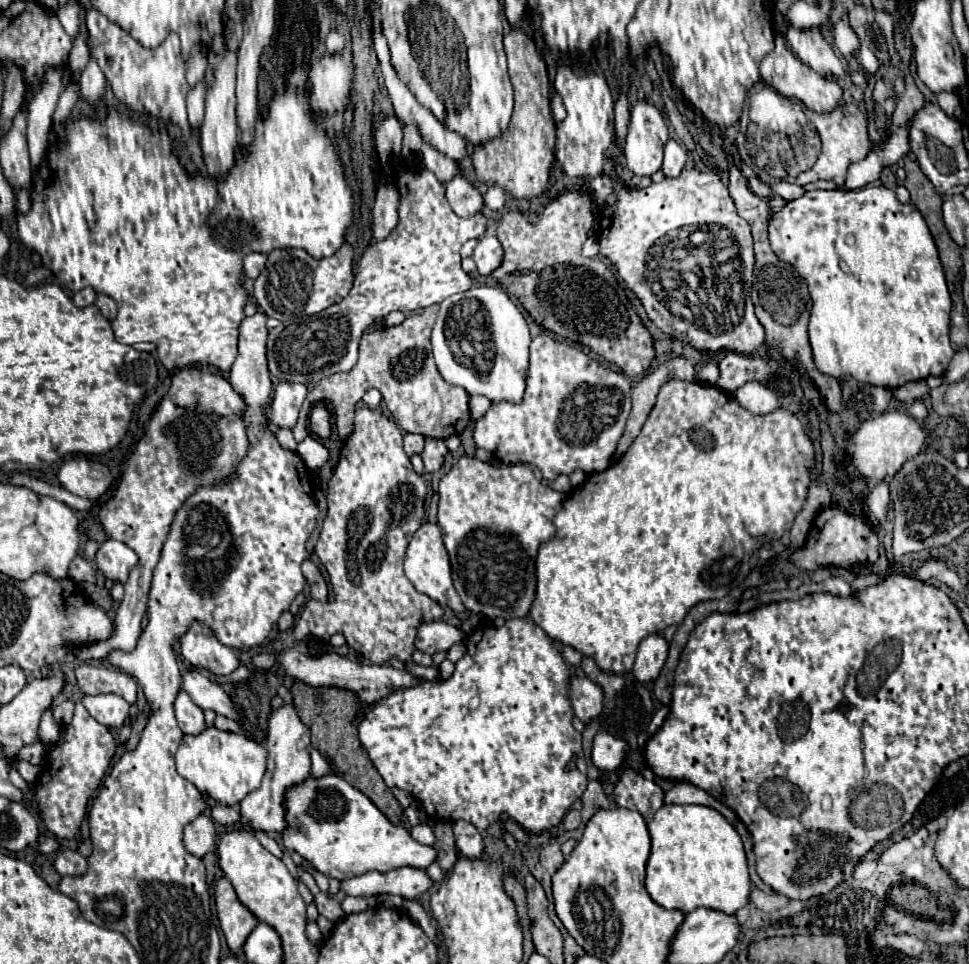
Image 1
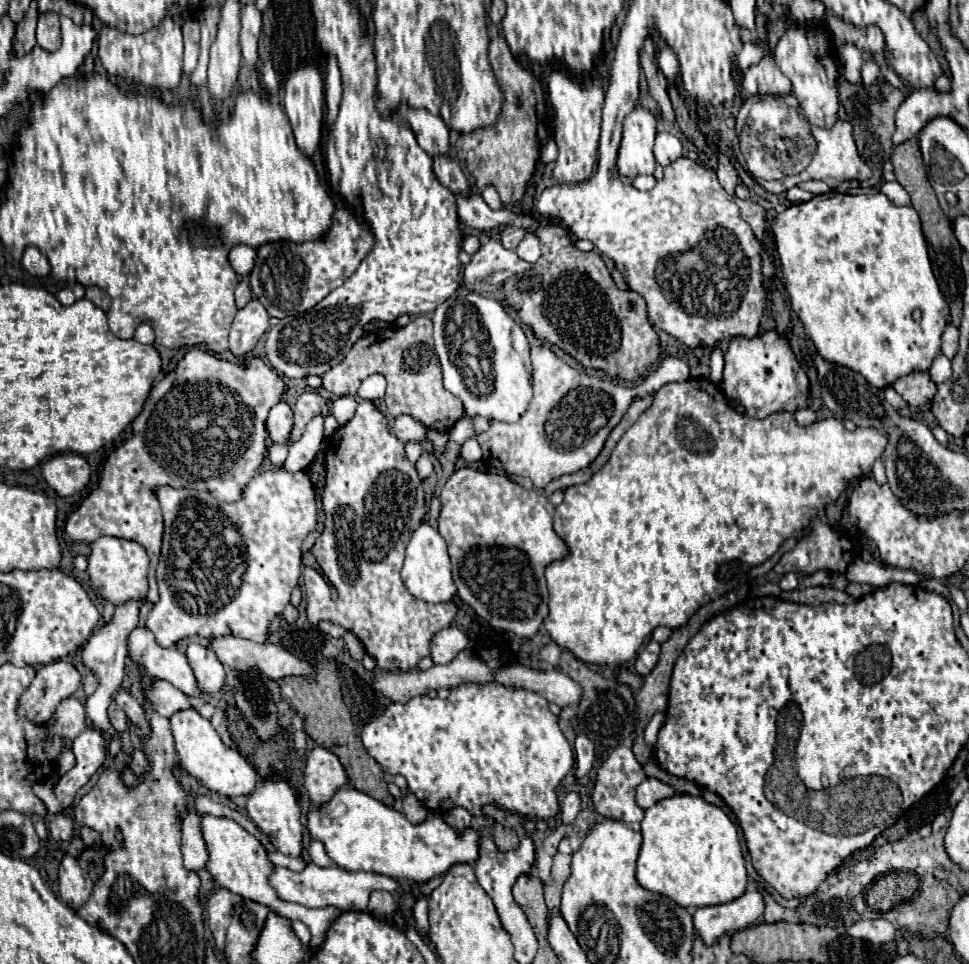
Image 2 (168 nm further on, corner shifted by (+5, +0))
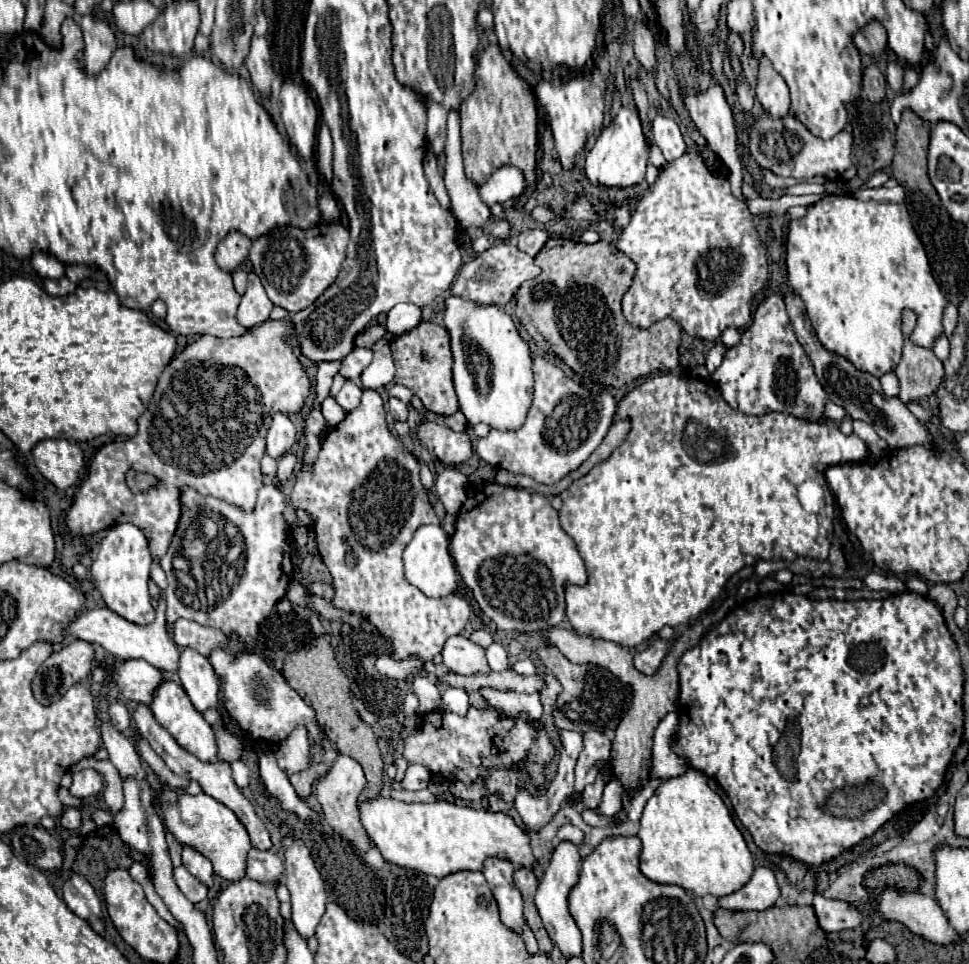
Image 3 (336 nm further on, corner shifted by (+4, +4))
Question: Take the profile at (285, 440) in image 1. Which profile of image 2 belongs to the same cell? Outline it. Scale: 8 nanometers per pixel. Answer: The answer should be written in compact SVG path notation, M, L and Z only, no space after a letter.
M273 444L269 446L269 458L273 462L273 466L281 466L287 458L287 452L289 452L289 446L287 444Z

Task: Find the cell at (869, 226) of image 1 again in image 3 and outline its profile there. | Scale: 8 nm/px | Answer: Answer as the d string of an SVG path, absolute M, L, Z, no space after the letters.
M828 194L824 196L820 202L812 204L808 208L808 214L800 220L792 220L790 226L788 226L788 254L786 254L786 266L788 266L788 280L790 280L790 286L794 288L794 292L802 298L804 306L806 306L806 314L812 322L812 328L818 336L818 340L822 342L822 346L834 354L840 354L844 356L846 360L850 360L858 370L862 372L870 372L874 376L882 376L890 370L896 368L896 364L900 362L900 356L902 356L902 328L900 328L900 314L904 308L910 308L914 310L914 314L918 316L918 322L916 322L916 328L914 332L910 334L910 340L916 344L916 346L922 346L922 348L932 348L934 340L944 332L942 328L942 310L946 308L948 300L944 298L944 294L940 292L934 276L930 274L930 264L928 264L928 258L926 258L926 252L924 252L924 246L922 242L918 240L912 224L910 224L910 216L908 216L908 210L904 204L892 204L892 202L864 202L864 200L858 200L858 198L852 198L852 196L836 196L836 194Z

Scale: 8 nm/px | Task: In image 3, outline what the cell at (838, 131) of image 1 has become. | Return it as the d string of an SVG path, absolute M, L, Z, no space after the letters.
M798 130L798 136L802 136L802 152L798 152L798 156L794 156L794 160L790 160L790 164L774 164L774 160L766 160L766 156L762 156L762 152L758 152L758 148L754 148L754 158L758 160L758 164L762 168L770 168L772 172L776 172L780 176L792 176L798 180L820 174L832 182L848 182L850 178L856 176L856 166L850 160L850 152L852 152L852 134L850 132L842 130L832 140L820 140L820 138L812 136L808 130Z

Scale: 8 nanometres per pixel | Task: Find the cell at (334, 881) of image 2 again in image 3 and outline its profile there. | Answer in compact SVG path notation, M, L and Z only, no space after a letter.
M250 848L250 852L246 854L246 876L248 878L258 880L258 882L278 884L282 872L284 872L282 862L272 850L260 852L256 848Z

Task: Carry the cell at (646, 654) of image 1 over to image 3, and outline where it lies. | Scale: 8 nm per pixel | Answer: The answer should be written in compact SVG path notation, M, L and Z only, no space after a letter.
M654 640L648 648L644 648L634 656L636 670L646 676L652 676L660 668L666 652L668 652L668 644L664 640Z

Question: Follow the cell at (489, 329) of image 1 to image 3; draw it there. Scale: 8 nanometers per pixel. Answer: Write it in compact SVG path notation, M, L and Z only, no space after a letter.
M458 296L446 298L444 326L450 332L450 344L454 354L454 386L468 424L476 426L480 422L496 430L518 430L532 404L532 356L528 344L520 338L512 318L498 306L478 306L474 302L462 300Z

